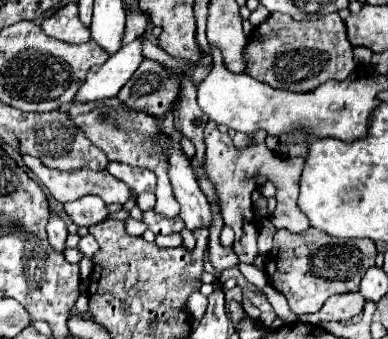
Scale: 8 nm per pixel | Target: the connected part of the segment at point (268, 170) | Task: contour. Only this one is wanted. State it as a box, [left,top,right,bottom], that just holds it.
[202,120,304,264]

